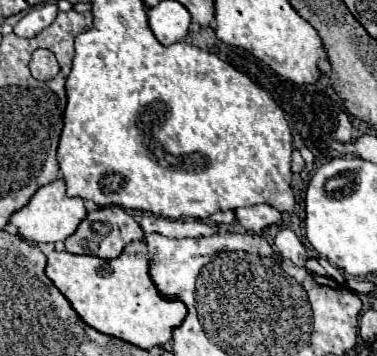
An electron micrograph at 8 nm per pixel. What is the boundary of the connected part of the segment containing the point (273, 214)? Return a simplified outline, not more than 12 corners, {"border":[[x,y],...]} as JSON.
{"border":[[270,205],[236,209],[242,227],[270,227],[282,219]]}

